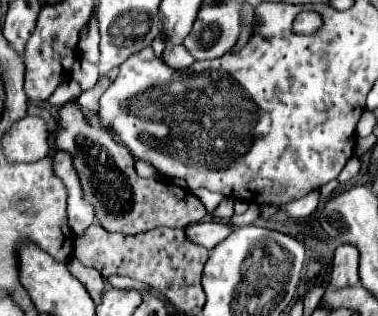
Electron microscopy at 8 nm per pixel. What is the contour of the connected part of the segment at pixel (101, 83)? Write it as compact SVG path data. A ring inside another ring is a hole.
M118 68L110 70L106 76L102 76L102 78L98 80L98 84L94 86L94 90L84 92L84 94L80 96L78 104L82 106L82 110L86 112L86 116L88 116L88 120L90 120L90 122L96 122L96 120L98 120L96 112L98 112L98 102L100 102L100 96L106 92L106 88L110 86L117 74Z

